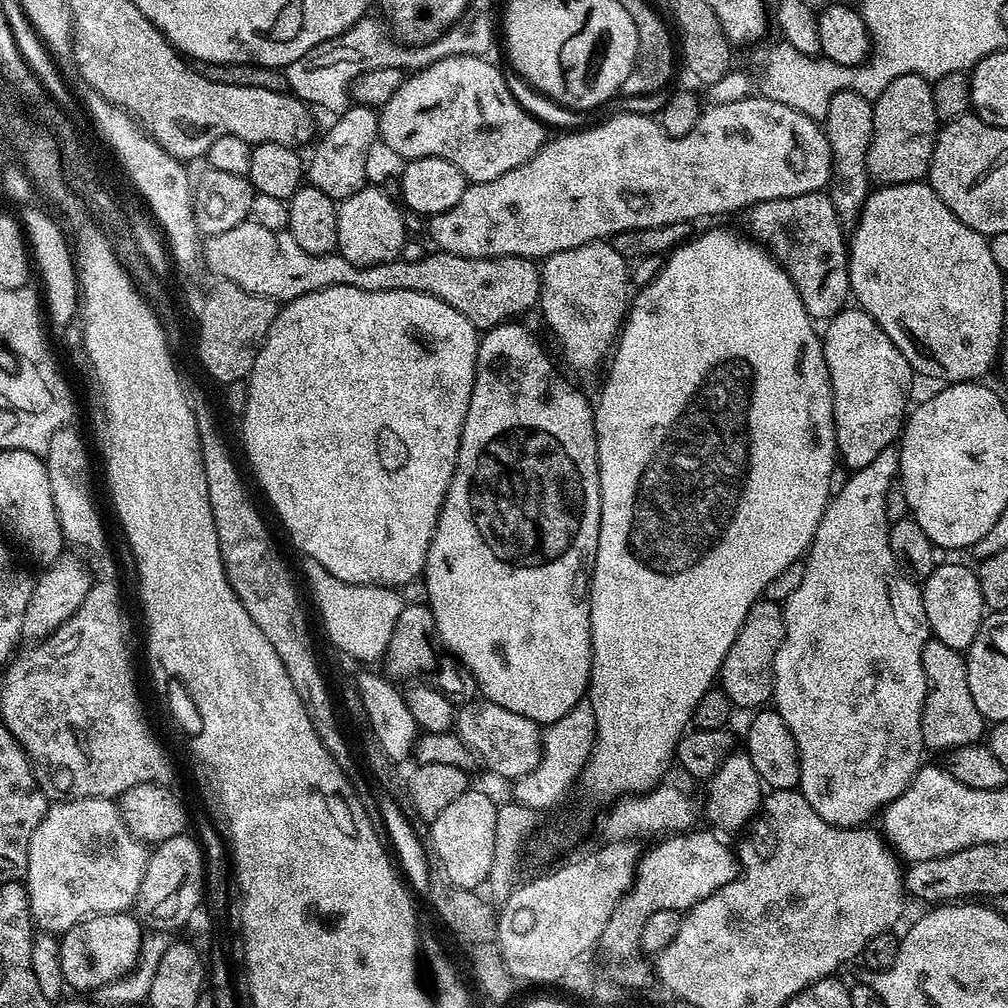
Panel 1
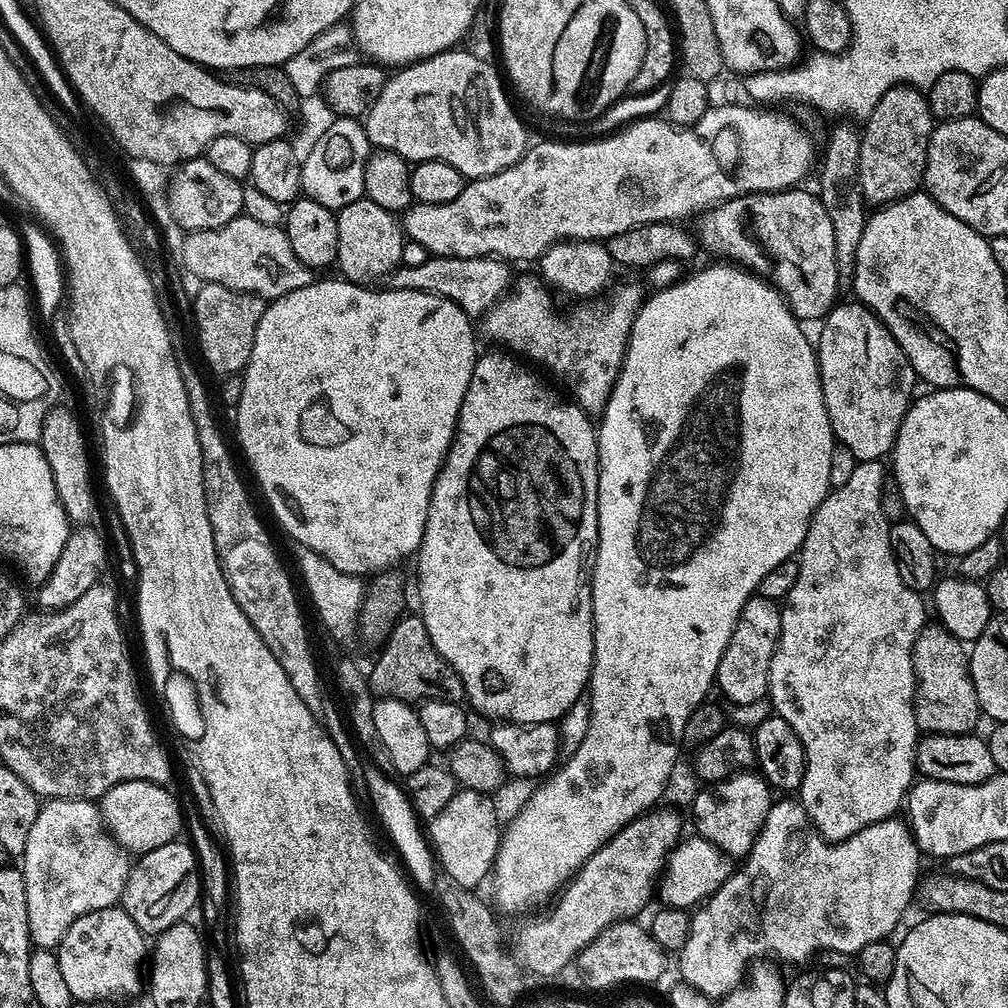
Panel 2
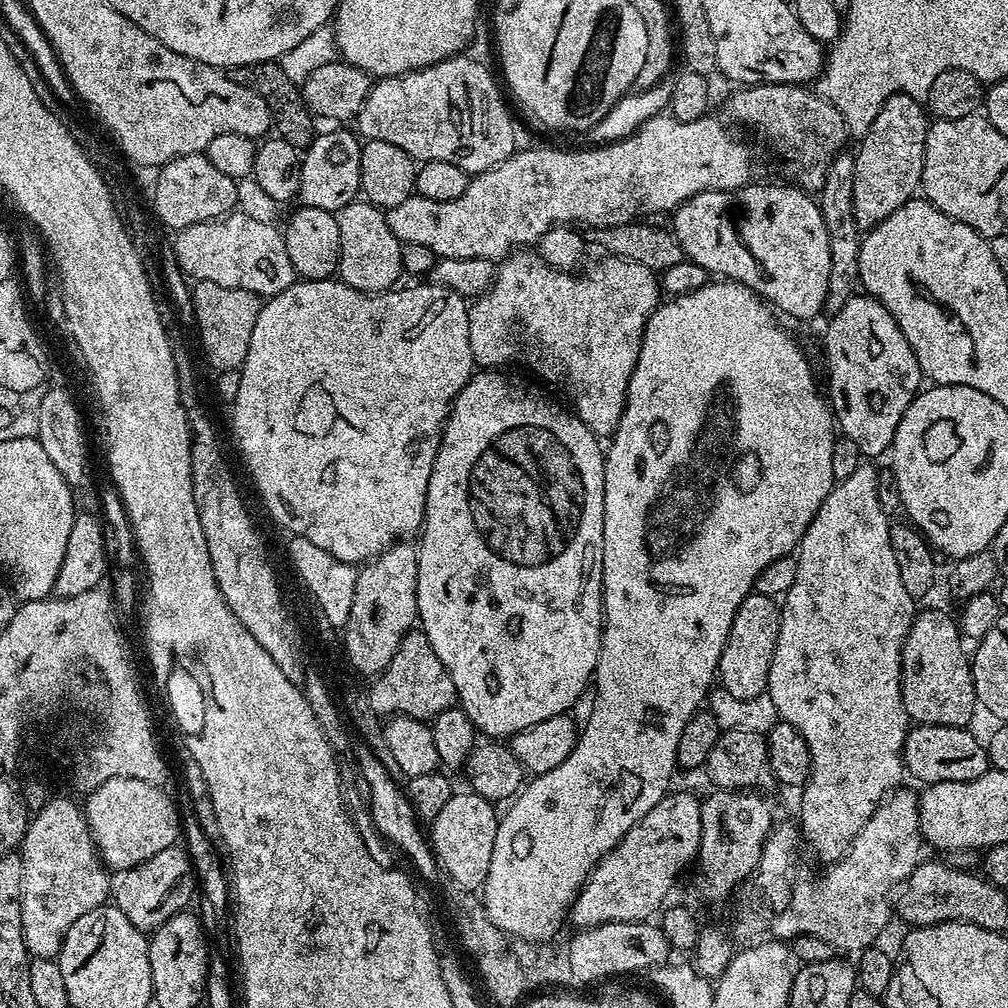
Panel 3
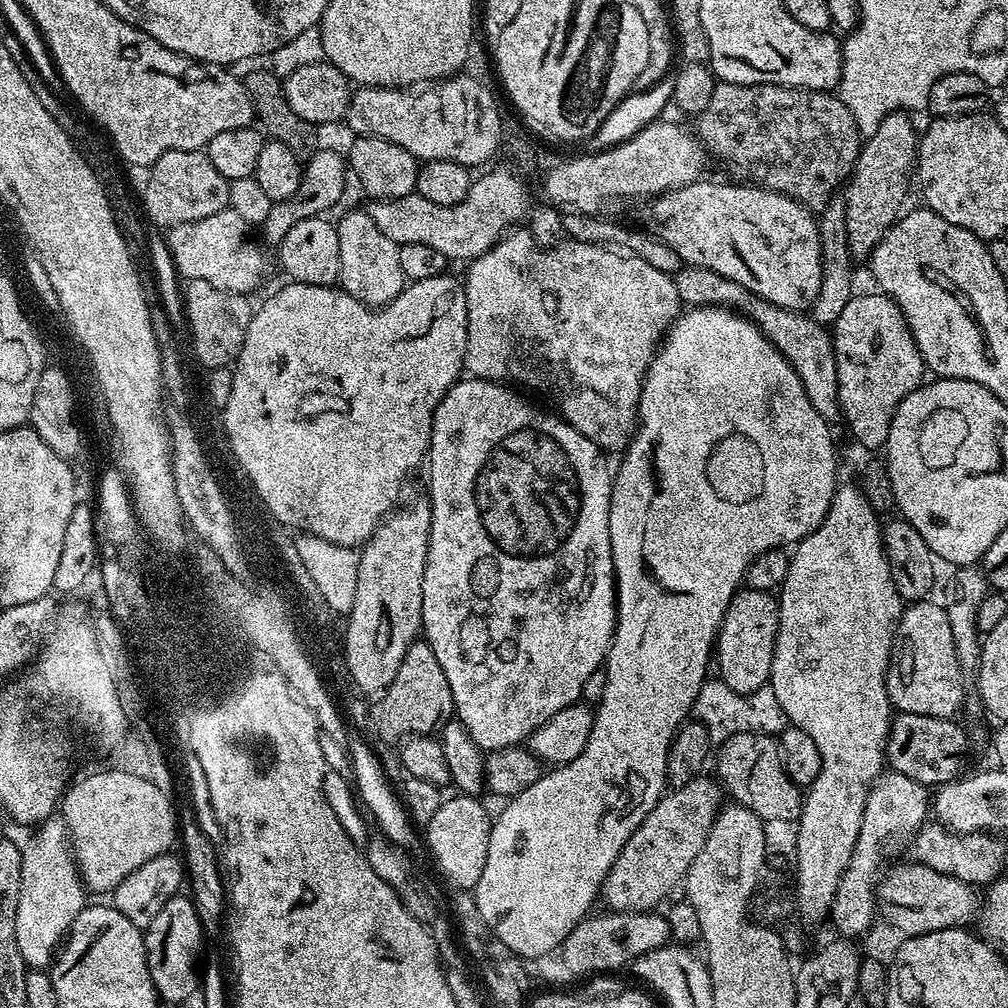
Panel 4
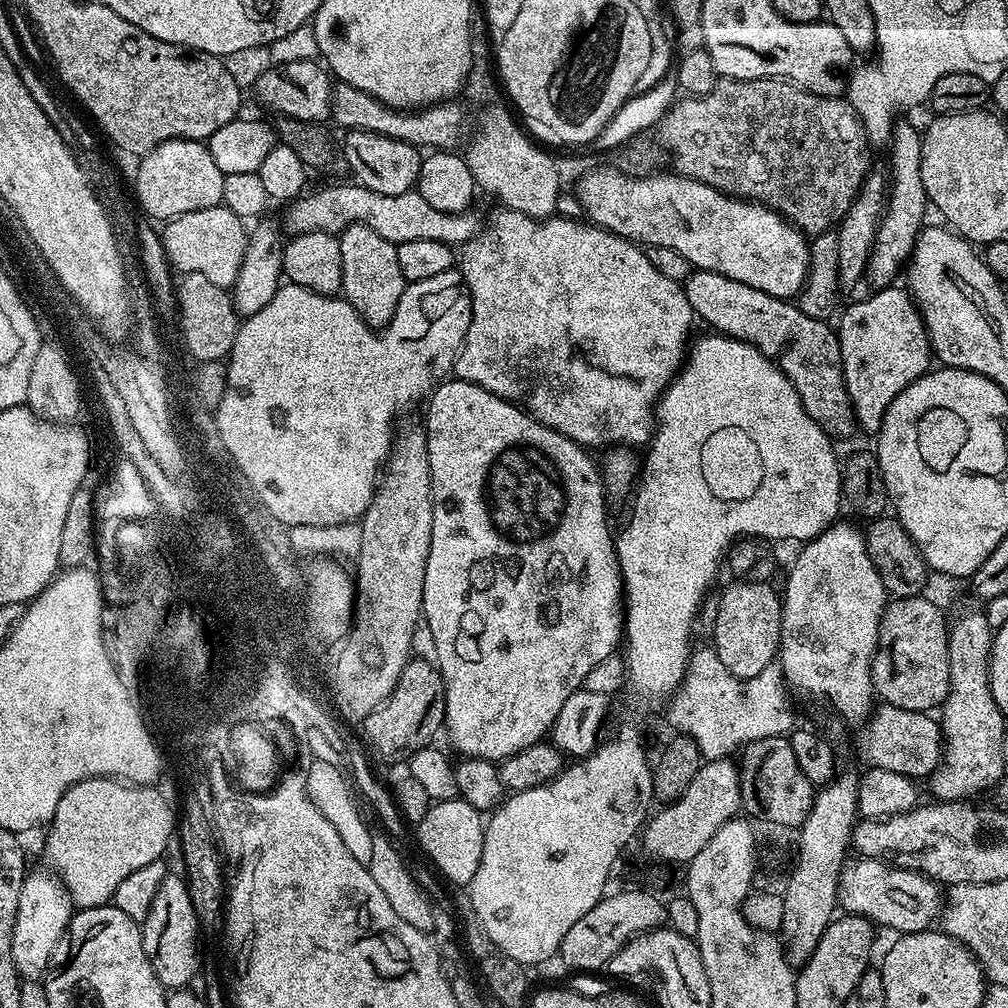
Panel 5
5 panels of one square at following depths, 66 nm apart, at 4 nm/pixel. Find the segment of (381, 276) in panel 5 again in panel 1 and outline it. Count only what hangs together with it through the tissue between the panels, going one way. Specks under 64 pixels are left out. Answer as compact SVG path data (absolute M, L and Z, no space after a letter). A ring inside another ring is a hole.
M380 186L360 188L345 200L339 201L336 210L338 218L336 246L339 255L344 256L346 262L359 268L397 259L406 239L405 213L401 205L395 199L392 201L383 190L384 188Z

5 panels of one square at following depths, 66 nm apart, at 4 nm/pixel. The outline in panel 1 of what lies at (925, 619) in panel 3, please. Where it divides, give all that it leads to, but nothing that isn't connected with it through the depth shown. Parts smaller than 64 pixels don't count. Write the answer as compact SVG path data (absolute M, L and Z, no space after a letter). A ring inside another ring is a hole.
M929 639L927 646L922 650L922 666L928 679L928 693L924 699L920 723L925 749L937 748L944 754L953 748L977 743L985 735L985 718L978 714L978 706L974 706L974 698L970 698L967 665L968 661L961 649L946 646L946 642L941 640Z

